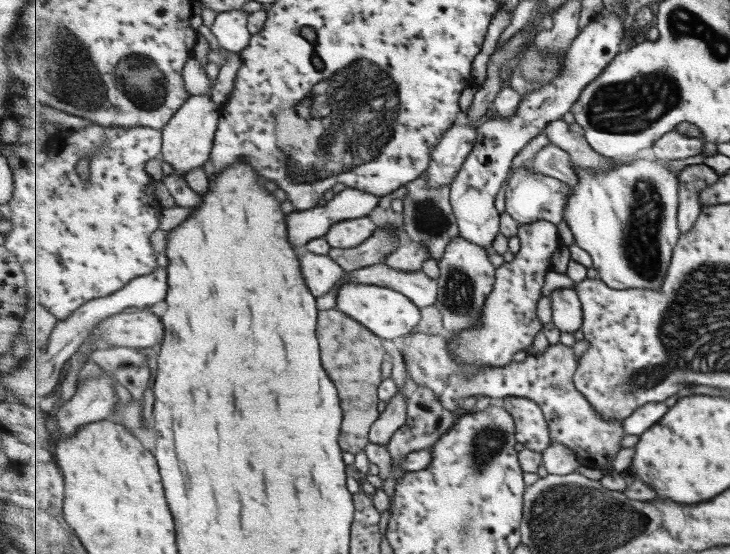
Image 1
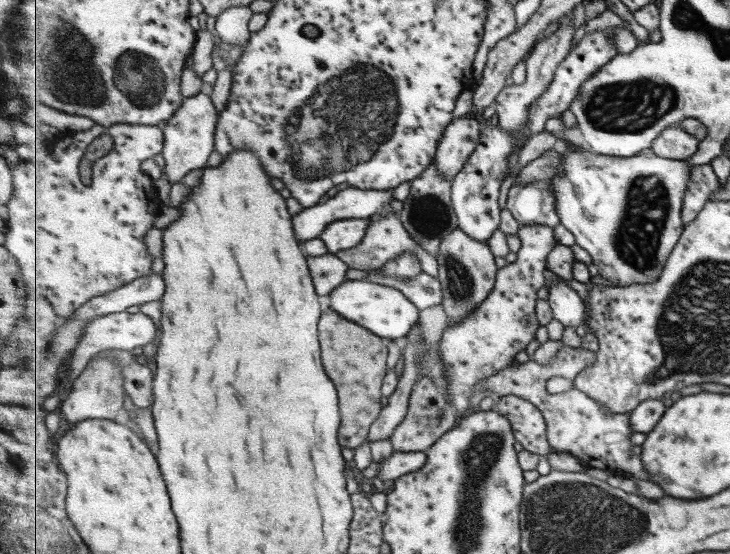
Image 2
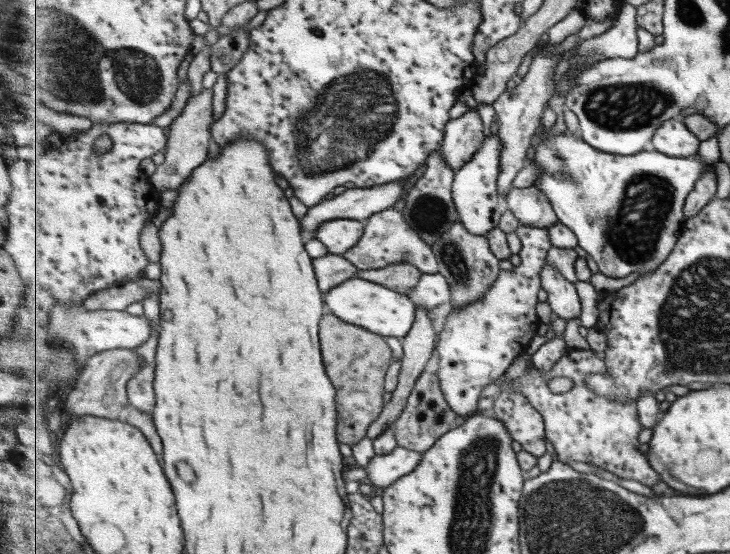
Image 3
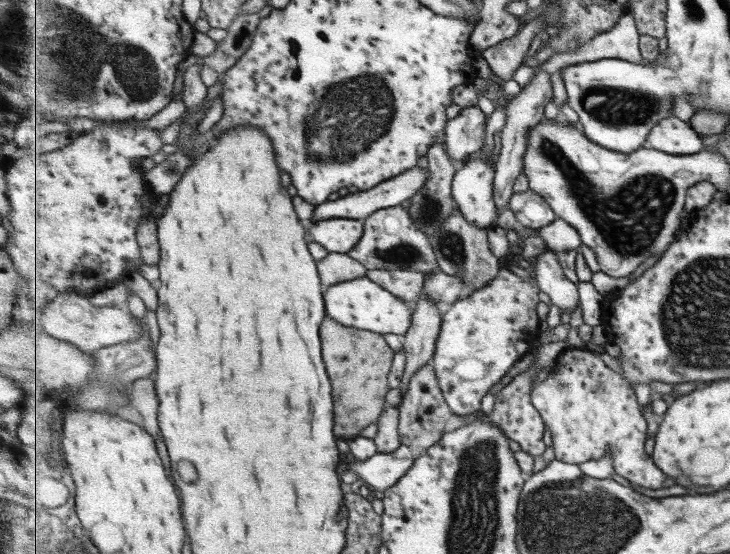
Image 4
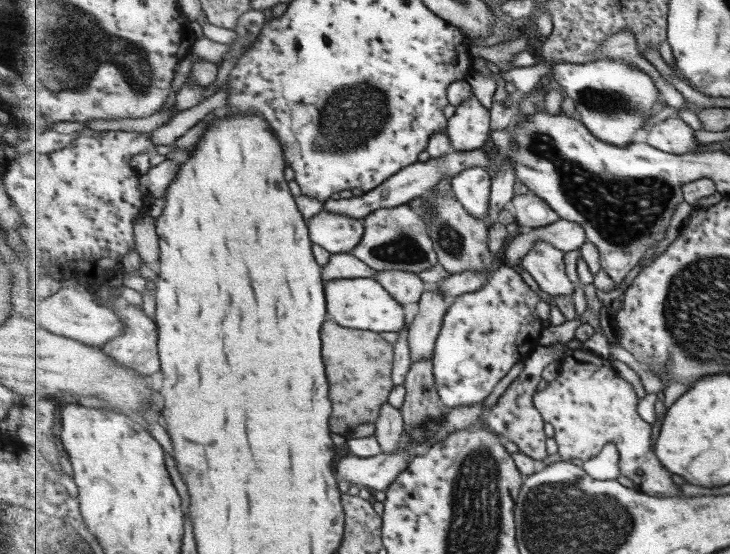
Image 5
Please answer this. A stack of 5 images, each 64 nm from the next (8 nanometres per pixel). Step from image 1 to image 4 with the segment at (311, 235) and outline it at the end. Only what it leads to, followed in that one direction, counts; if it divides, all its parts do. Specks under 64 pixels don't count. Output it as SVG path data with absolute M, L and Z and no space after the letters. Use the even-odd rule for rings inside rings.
M415 168L409 169L407 172L400 174L399 177L381 182L380 185L374 186L369 190L353 191L353 194L347 194L344 197L339 197L329 202L322 202L319 206L315 206L312 218L310 221L319 222L319 220L329 220L329 218L351 218L357 220L365 220L375 211L381 209L391 209L399 206L401 202L413 198L415 193L423 189L423 185L429 179L431 168Z

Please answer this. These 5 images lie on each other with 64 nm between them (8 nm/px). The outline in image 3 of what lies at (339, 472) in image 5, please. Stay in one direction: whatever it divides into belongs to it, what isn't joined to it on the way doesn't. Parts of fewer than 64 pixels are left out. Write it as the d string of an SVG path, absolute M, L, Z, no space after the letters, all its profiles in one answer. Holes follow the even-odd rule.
M401 446L386 456L375 456L365 468L369 480L374 486L384 490L397 482L401 477L411 474L423 461L423 454Z

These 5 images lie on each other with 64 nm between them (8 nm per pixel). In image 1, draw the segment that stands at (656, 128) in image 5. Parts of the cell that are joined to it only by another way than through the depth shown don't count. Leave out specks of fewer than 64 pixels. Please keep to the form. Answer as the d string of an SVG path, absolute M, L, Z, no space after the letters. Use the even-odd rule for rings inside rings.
M671 130L652 146L652 150L657 159L663 161L677 160L701 156L703 150L705 150L703 143L700 139L685 136L677 130Z

